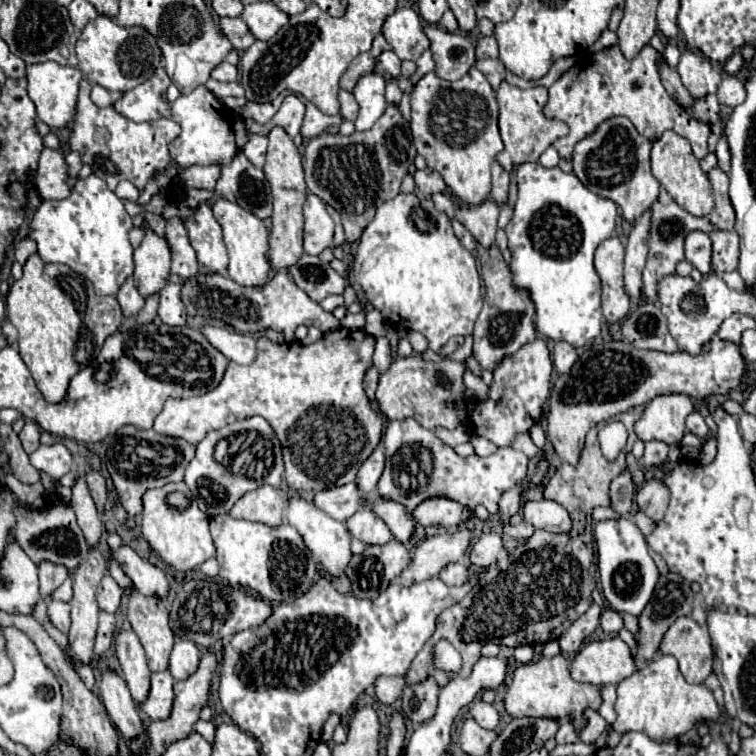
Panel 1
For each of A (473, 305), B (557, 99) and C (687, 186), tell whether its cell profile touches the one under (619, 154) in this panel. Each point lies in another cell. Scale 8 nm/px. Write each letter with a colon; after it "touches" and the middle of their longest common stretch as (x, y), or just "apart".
A: apart
B: touches (604, 121)
C: touches (650, 168)

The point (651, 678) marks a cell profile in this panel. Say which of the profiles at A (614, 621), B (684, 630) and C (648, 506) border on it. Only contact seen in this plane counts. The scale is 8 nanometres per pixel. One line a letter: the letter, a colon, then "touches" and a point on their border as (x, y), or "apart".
A: apart
B: touches (679, 669)
C: apart

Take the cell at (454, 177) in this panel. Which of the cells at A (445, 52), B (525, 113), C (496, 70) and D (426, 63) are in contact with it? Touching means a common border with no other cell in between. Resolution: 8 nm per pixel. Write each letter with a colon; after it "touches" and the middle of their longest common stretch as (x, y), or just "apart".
A: touches (452, 80)
B: touches (498, 125)
C: touches (485, 77)
D: touches (423, 75)

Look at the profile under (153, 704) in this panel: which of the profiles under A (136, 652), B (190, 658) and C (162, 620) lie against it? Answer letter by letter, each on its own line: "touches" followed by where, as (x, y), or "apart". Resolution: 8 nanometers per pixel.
A: touches (149, 689)
B: touches (171, 673)
C: touches (159, 671)

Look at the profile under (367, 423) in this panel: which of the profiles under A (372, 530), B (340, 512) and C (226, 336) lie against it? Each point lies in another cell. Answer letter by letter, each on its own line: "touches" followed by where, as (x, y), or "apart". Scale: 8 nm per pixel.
A: apart
B: touches (332, 487)
C: touches (252, 361)

